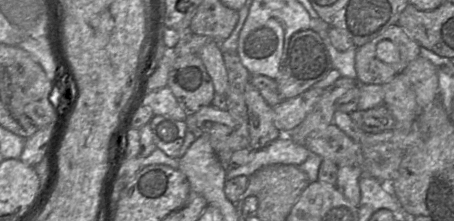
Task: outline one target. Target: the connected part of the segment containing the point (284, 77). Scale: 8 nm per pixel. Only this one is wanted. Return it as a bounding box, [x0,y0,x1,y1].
[276,29,331,100]

